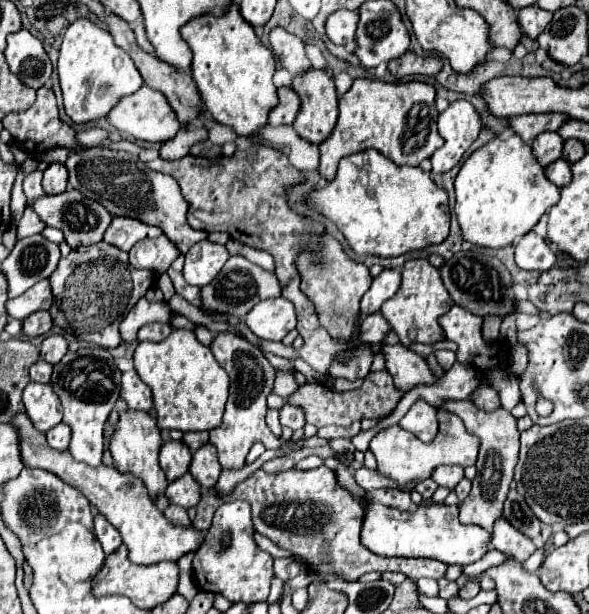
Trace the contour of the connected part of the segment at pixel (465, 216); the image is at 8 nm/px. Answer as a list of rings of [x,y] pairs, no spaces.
[[[518,135],[502,141],[496,137],[474,151],[456,177],[456,215],[464,241],[480,247],[500,249],[514,243],[516,237],[534,229],[540,217],[558,203],[560,189],[544,175],[532,147]]]

